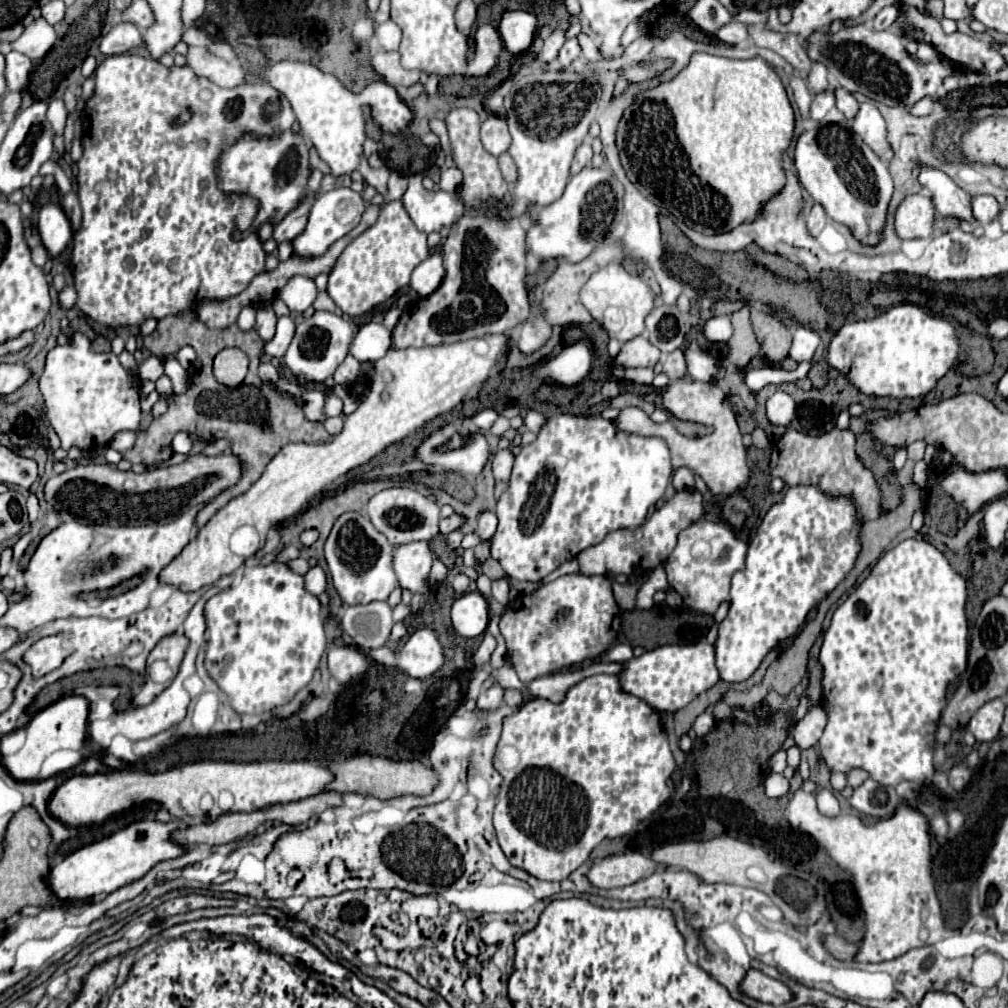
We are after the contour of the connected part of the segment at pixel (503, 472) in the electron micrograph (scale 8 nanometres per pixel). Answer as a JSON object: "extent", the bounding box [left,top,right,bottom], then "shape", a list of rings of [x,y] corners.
{"extent":[493,449,513,481],"shape":[[[499,449],[495,455],[493,455],[493,475],[495,479],[501,479],[501,481],[507,481],[509,475],[511,475],[511,467],[513,467],[513,455],[509,449]]]}

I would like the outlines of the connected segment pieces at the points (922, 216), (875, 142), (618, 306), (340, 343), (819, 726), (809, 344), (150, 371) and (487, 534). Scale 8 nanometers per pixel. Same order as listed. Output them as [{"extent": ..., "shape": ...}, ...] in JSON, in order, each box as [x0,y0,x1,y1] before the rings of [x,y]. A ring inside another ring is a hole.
[{"extent":[895,193,935,239],"shape":[[[925,193],[909,195],[895,213],[895,229],[901,239],[929,239],[935,227],[935,205]]]},{"extent":[853,103,893,163],"shape":[[[861,103],[861,109],[859,109],[857,117],[853,119],[853,131],[871,147],[871,151],[883,163],[889,163],[893,159],[893,149],[887,143],[885,119],[873,105]]]},{"extent":[579,263,653,343],"shape":[[[619,263],[607,265],[607,267],[599,269],[597,273],[593,273],[589,277],[589,281],[583,285],[579,297],[581,297],[581,303],[585,305],[585,309],[591,313],[591,317],[597,323],[601,323],[601,327],[607,325],[613,331],[611,337],[615,337],[619,343],[625,343],[625,341],[641,335],[645,331],[645,317],[653,309],[653,293],[647,287],[647,283],[639,275],[631,275]],[[607,309],[611,309],[611,311],[605,317]]]},{"extent":[285,311,353,381],"shape":[[[315,311],[313,317],[305,319],[301,325],[297,325],[297,333],[285,353],[285,365],[289,371],[305,381],[325,381],[335,373],[339,363],[349,353],[349,343],[353,339],[351,323],[337,317],[335,313],[327,311]]]},{"extent":[793,707,827,749],"shape":[[[811,707],[805,713],[805,717],[795,723],[795,729],[793,729],[795,745],[799,749],[809,749],[809,747],[817,745],[821,733],[825,729],[825,723],[827,723],[827,713],[821,707]]]},{"extent":[789,329,821,363],"shape":[[[797,329],[793,333],[793,345],[789,351],[789,357],[797,363],[801,361],[811,361],[817,347],[821,345],[821,339],[817,341],[817,333],[811,329]]]},{"extent":[139,355,163,381],"shape":[[[151,355],[145,359],[145,363],[139,367],[139,375],[143,379],[149,379],[149,381],[157,381],[161,375],[163,375],[163,363],[159,361],[159,357]]]},{"extent":[477,511,497,541],"shape":[[[481,511],[479,513],[479,525],[477,525],[477,533],[483,541],[491,539],[493,533],[497,529],[497,517],[493,511]]]}]

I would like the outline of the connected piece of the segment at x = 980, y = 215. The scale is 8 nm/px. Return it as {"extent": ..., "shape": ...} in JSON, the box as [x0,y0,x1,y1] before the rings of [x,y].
{"extent":[973,195,1001,225],"shape":[[[989,195],[973,197],[973,215],[981,225],[991,223],[999,215],[999,211],[1001,211],[1001,205],[997,203],[995,197],[989,197]]]}

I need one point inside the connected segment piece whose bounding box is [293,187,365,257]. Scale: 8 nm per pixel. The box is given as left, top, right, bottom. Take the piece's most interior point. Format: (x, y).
(334, 214)

